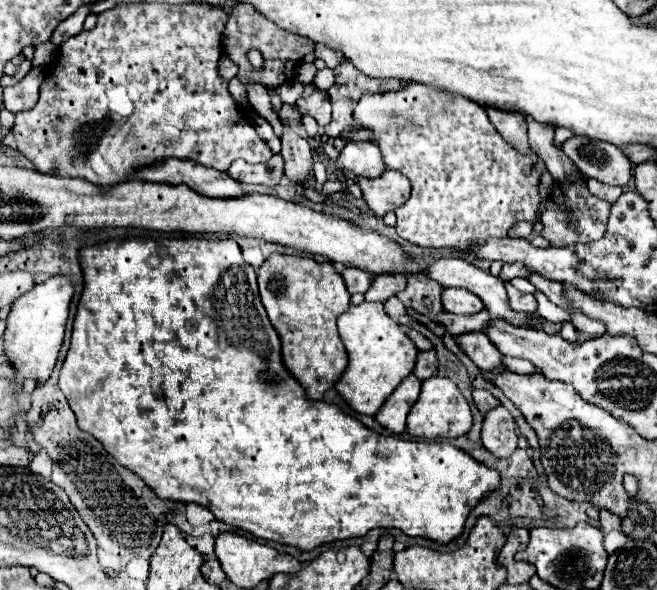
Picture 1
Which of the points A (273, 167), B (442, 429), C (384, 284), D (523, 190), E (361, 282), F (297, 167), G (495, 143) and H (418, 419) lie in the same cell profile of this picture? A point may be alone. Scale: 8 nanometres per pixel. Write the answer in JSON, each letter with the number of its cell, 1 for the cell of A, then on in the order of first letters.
{"A":1,"B":2,"C":3,"D":4,"E":5,"F":6,"G":4,"H":2}

